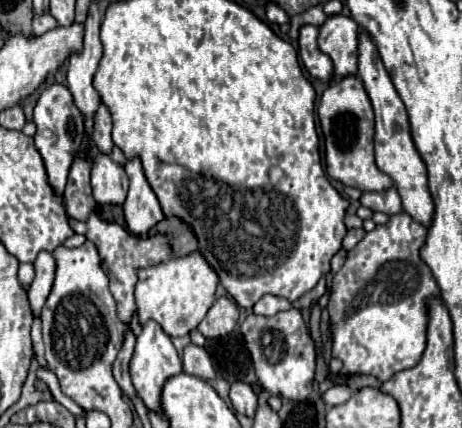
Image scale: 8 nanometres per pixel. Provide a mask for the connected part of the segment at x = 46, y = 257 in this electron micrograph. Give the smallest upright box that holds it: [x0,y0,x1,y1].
[29,252,55,316]

